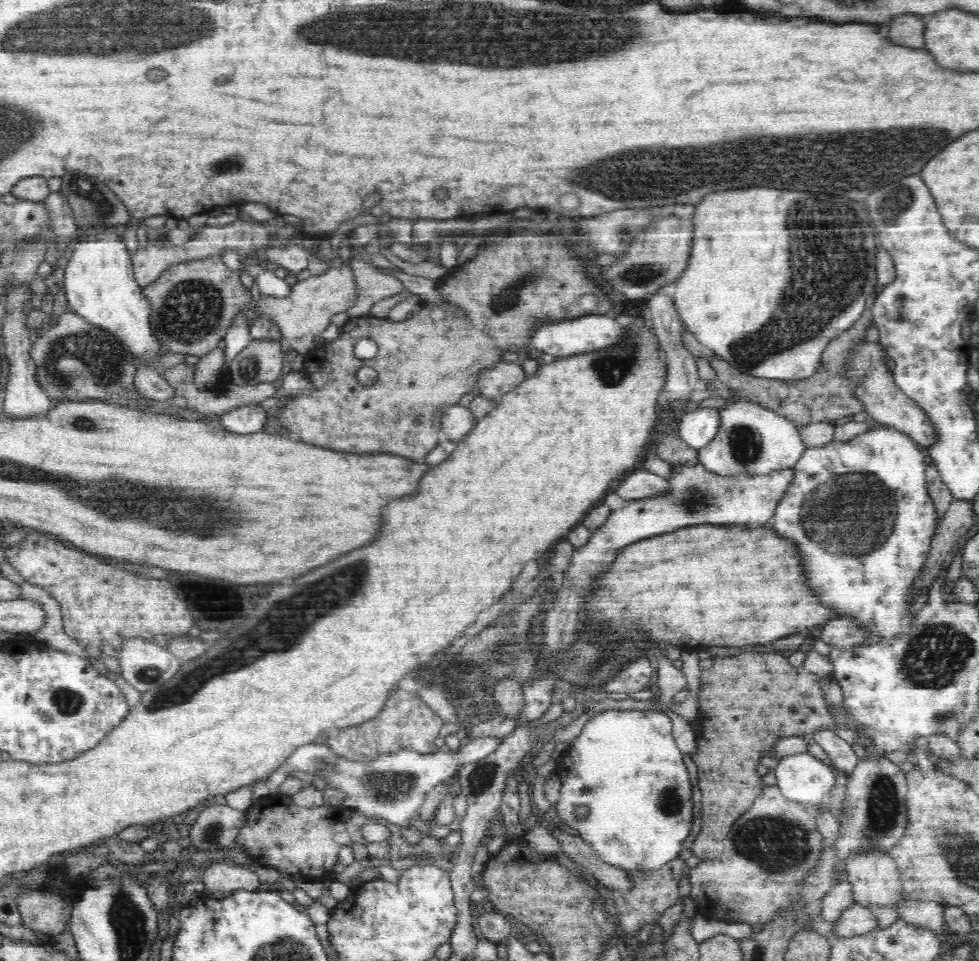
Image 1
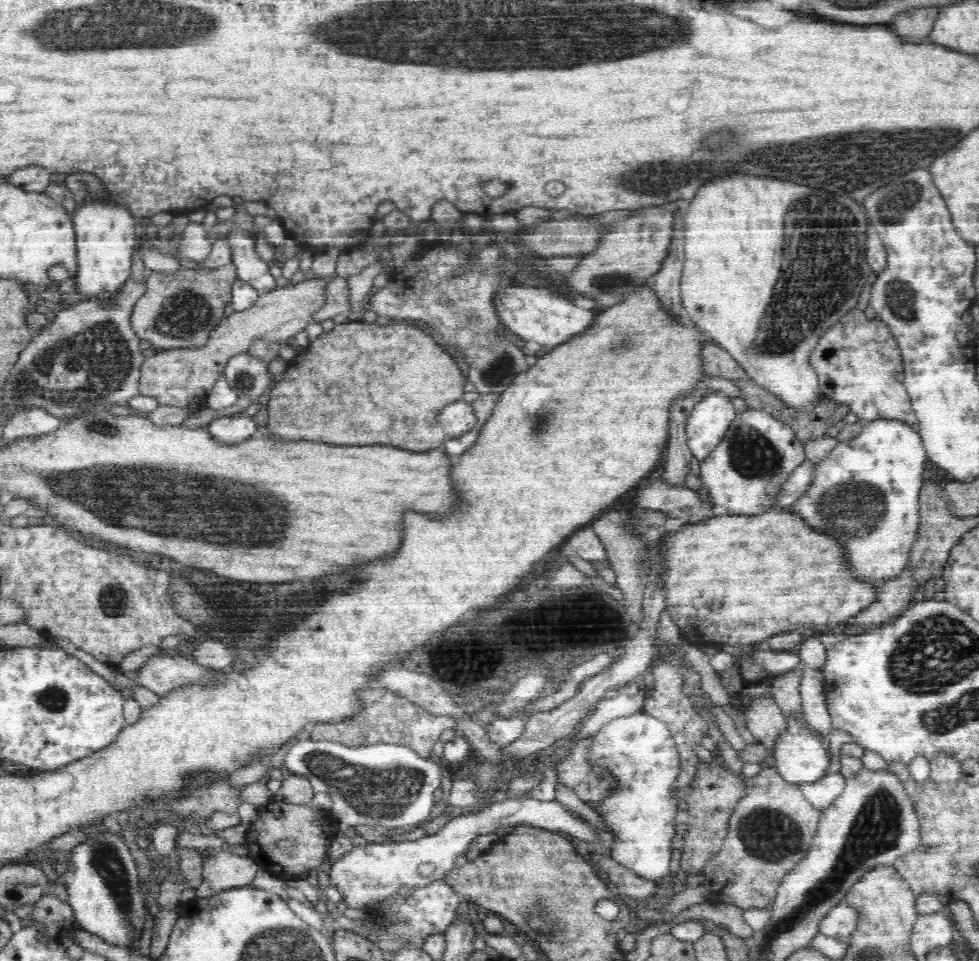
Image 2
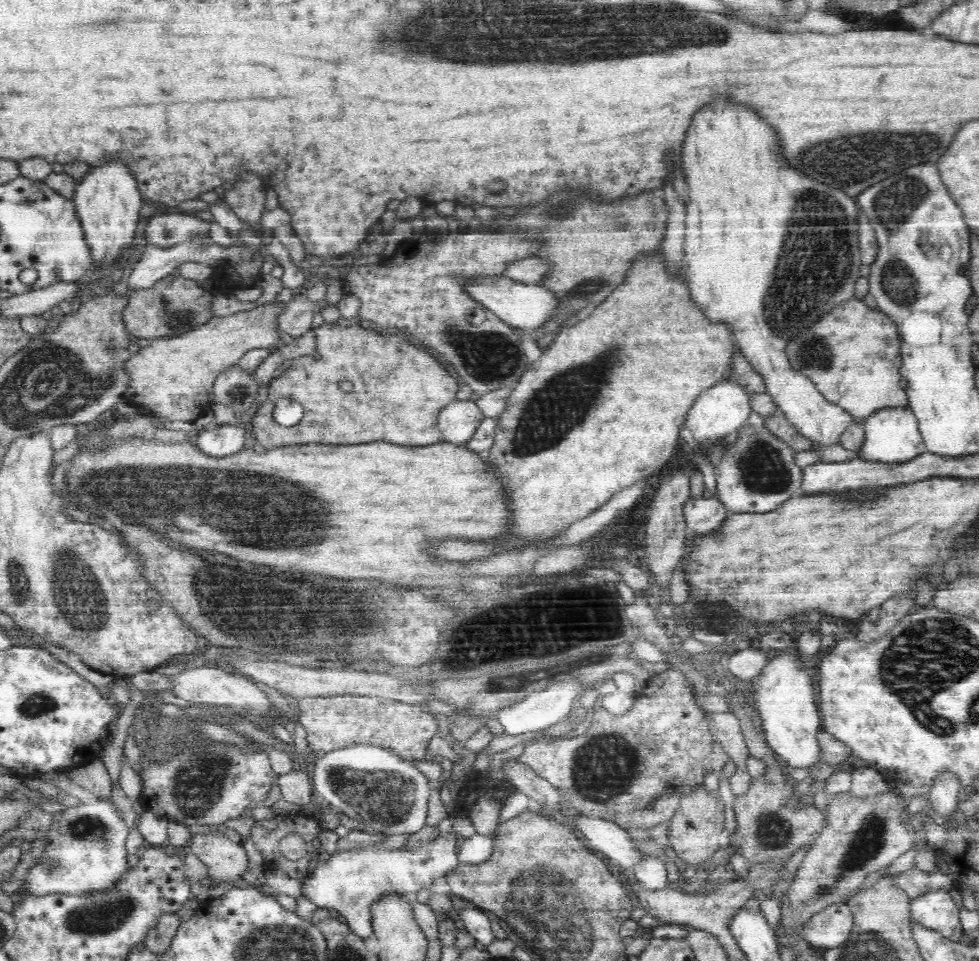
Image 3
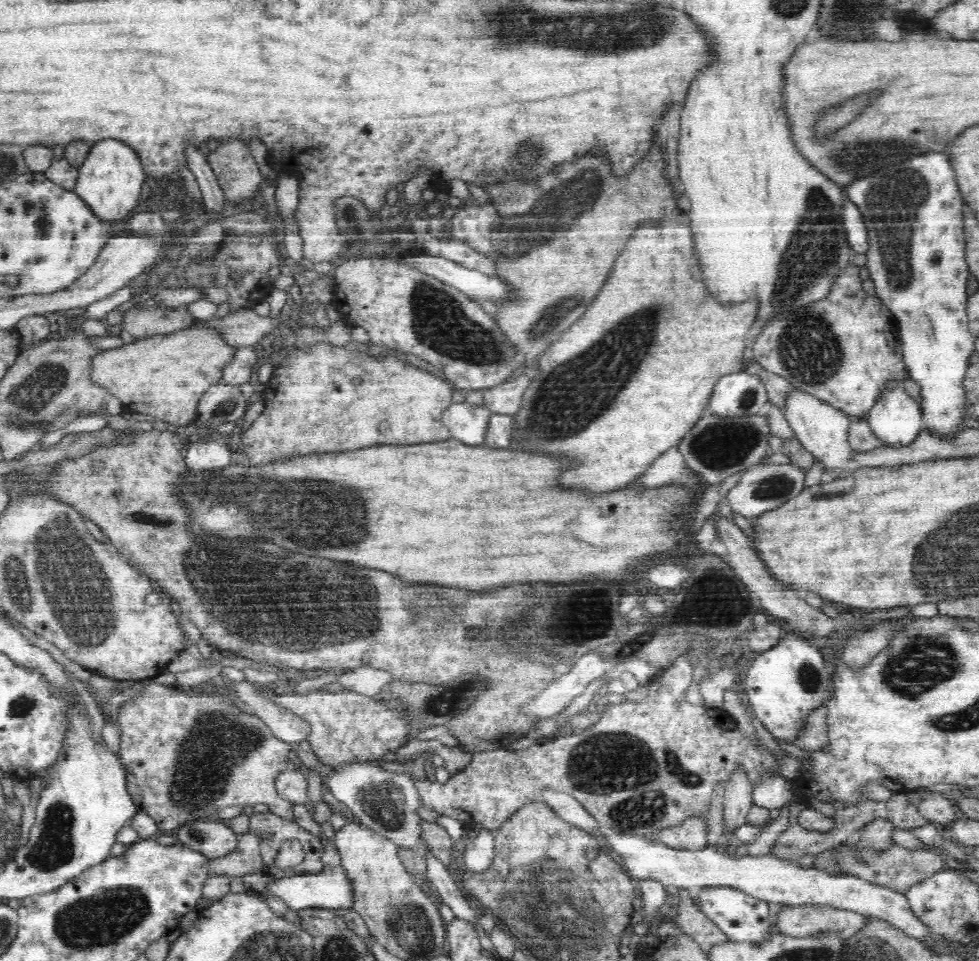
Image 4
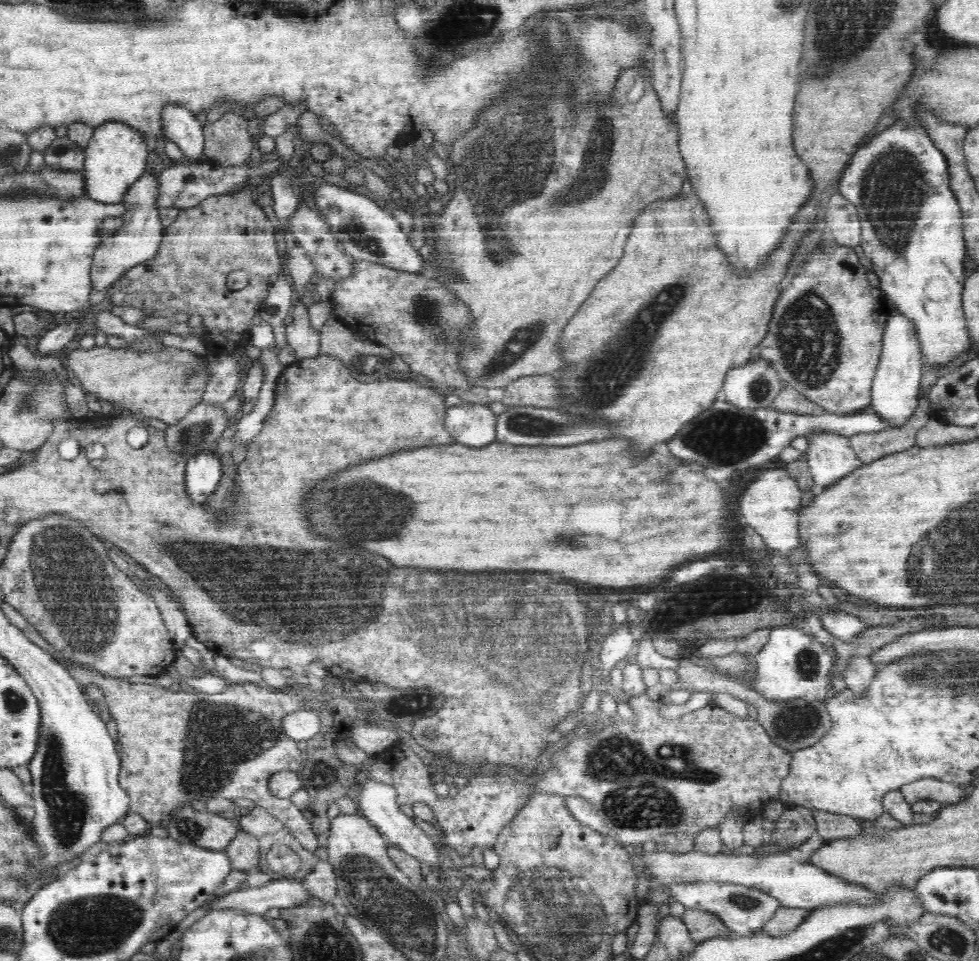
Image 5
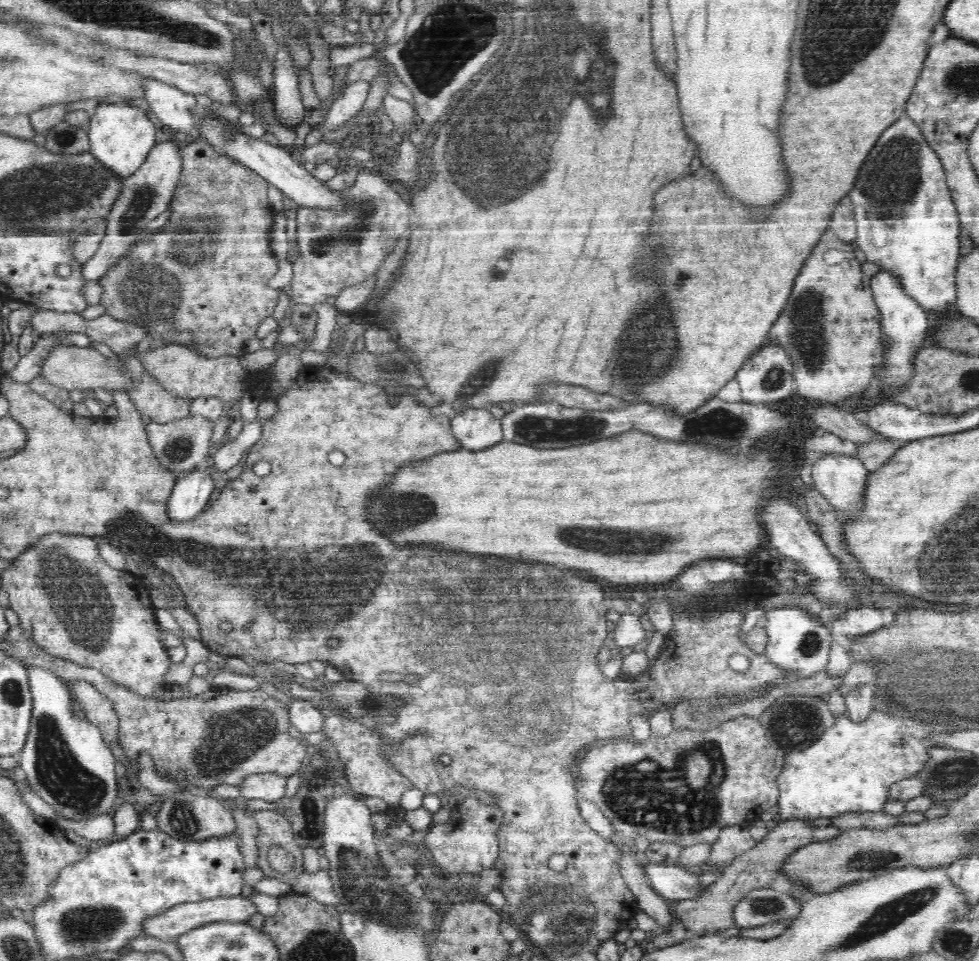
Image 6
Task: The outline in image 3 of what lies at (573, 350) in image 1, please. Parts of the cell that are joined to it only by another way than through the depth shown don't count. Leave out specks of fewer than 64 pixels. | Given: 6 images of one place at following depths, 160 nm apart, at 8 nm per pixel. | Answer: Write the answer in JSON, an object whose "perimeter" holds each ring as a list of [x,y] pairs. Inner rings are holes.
{"perimeter":[[[478,276],[474,282],[466,284],[466,291],[488,310],[491,310],[499,319],[512,328],[532,328],[533,330],[543,326],[557,314],[557,296],[550,289],[539,284],[523,283],[508,277],[489,278]]]}

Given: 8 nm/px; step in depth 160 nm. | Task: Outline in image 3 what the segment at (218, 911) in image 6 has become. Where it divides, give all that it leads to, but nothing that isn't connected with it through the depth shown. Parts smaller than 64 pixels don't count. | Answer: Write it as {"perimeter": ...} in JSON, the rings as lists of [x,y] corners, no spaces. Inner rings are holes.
{"perimeter":[[[456,834],[436,838],[436,842],[400,845],[385,848],[382,845],[340,850],[329,860],[318,864],[311,876],[301,882],[301,895],[319,908],[330,906],[346,920],[346,924],[364,940],[370,940],[373,926],[370,910],[376,902],[390,894],[408,894],[432,886],[432,882],[449,874],[459,864],[456,860]]]}

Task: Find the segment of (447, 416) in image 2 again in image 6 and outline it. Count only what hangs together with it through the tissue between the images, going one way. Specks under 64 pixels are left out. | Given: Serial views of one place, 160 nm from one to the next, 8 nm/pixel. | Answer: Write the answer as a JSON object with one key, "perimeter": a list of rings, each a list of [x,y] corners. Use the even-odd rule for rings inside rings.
{"perimeter":[[[489,407],[468,408],[458,412],[450,422],[452,433],[468,450],[482,450],[504,441],[501,420],[490,413]]]}

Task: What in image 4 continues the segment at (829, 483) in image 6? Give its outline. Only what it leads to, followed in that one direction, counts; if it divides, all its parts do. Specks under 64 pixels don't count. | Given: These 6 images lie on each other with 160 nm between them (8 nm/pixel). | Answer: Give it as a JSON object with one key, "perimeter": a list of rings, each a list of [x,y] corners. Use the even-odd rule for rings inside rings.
{"perimeter":[[[792,387],[785,394],[783,413],[792,429],[794,429],[795,438],[801,442],[801,445],[808,452],[813,454],[818,462],[822,462],[825,470],[823,480],[830,482],[832,478],[844,476],[846,469],[857,466],[852,459],[854,458],[854,455],[852,455],[854,450],[848,442],[852,420],[841,409],[826,404],[825,401],[820,400],[812,393]]]}

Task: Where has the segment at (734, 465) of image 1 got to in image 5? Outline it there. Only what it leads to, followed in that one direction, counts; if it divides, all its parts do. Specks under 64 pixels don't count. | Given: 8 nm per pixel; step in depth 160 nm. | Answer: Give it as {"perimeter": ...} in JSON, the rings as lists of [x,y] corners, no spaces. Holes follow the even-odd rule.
{"perimeter":[[[766,470],[766,474],[752,482],[748,490],[740,496],[740,514],[746,520],[746,524],[760,534],[770,550],[774,550],[780,556],[788,556],[794,548],[798,548],[798,534],[794,534],[794,514],[801,496],[802,491],[792,473],[784,470]]]}

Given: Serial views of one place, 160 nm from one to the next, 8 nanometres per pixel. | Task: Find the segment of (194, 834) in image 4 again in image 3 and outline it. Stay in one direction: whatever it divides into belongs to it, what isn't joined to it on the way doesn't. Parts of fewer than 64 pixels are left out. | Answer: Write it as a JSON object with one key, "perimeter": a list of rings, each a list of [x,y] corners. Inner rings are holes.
{"perimeter":[[[214,828],[209,834],[196,834],[190,839],[187,850],[193,852],[202,861],[203,866],[206,866],[207,876],[215,880],[214,885],[238,880],[248,871],[248,856],[243,845],[228,839],[220,828]]]}

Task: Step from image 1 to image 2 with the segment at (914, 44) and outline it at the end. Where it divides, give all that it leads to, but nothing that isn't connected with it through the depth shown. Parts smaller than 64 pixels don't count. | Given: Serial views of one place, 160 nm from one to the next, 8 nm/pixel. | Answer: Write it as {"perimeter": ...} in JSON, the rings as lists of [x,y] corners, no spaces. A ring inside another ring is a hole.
{"perimeter":[[[922,8],[914,12],[904,12],[902,16],[895,16],[892,30],[894,34],[902,36],[906,42],[927,42],[933,28],[934,20],[938,18],[938,8]]]}

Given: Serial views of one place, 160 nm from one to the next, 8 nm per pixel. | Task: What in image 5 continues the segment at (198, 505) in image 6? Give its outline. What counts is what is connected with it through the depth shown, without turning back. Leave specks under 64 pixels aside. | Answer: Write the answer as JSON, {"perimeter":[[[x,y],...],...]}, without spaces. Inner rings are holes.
{"perimeter":[[[212,451],[200,452],[187,459],[185,468],[185,491],[193,504],[206,505],[210,494],[214,494],[222,476],[221,464]]]}

